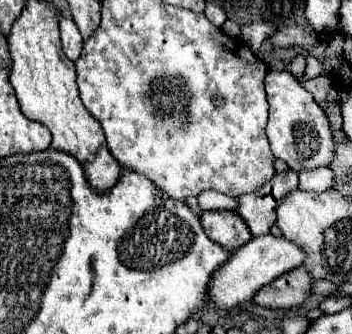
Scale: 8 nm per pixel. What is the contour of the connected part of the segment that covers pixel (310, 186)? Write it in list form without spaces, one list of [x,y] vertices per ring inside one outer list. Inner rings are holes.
[[[316,168],[298,174],[298,188],[308,192],[326,192],[334,186],[334,172],[330,168]]]

